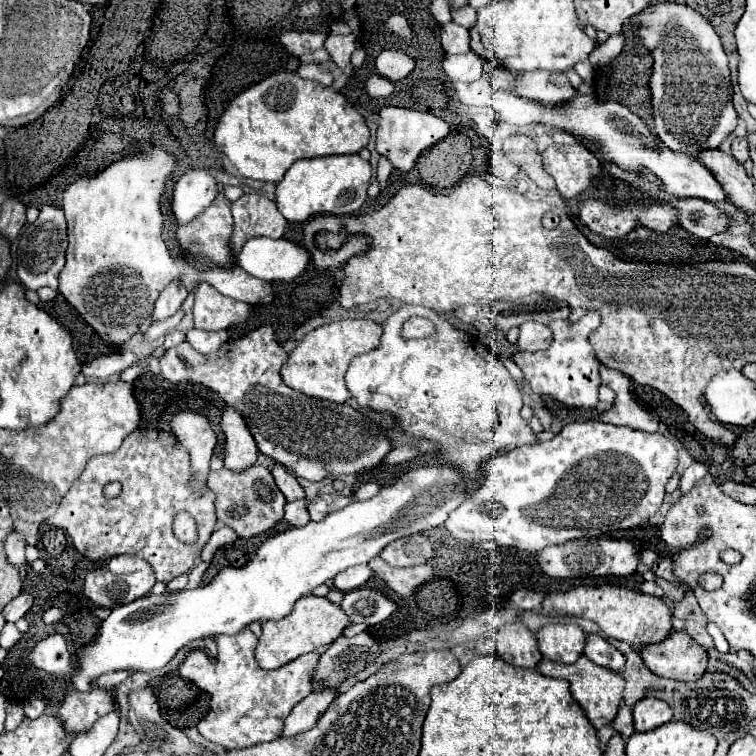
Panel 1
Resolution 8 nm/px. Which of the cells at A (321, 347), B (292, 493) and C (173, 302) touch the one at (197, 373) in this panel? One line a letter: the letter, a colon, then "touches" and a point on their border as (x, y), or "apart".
A: touches (303, 392)
B: touches (285, 467)
C: apart

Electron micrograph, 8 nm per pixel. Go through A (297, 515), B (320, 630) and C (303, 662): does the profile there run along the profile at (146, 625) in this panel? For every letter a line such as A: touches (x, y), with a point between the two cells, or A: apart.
A: touches (300, 525)
B: touches (289, 612)
C: touches (230, 635)

